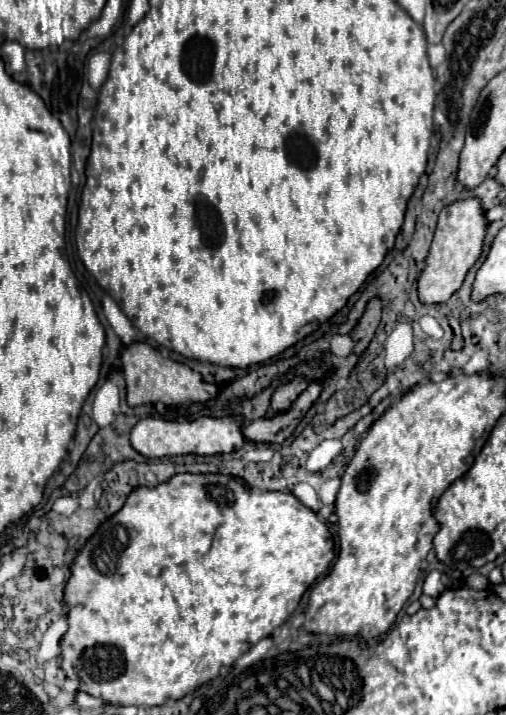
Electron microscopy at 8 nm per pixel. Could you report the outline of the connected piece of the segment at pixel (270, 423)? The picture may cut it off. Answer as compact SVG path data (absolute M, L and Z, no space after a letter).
M311 382L307 386L307 390L303 394L299 394L299 398L295 400L291 412L271 414L271 418L253 420L251 424L245 426L243 436L247 440L251 440L251 442L281 444L285 438L289 438L293 434L293 430L303 420L303 416L311 408L311 404L319 398L319 392L321 392L321 384L319 382Z

